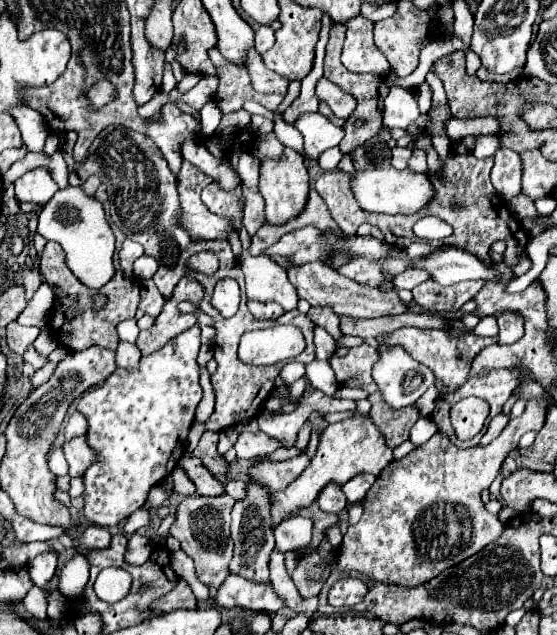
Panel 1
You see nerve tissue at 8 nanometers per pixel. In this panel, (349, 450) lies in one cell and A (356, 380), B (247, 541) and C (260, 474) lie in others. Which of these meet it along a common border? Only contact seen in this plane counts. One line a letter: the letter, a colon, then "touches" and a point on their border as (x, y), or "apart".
A: apart
B: touches (268, 512)
C: touches (292, 480)

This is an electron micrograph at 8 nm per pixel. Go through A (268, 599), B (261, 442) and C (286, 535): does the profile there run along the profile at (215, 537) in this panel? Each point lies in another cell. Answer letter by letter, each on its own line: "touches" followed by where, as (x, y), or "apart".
A: touches (222, 583)
B: apart
C: apart

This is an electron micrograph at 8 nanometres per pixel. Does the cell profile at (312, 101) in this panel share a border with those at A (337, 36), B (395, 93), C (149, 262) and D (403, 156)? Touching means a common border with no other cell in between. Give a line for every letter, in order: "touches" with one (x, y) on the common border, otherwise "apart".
A: touches (325, 49)
B: apart
C: apart
D: apart

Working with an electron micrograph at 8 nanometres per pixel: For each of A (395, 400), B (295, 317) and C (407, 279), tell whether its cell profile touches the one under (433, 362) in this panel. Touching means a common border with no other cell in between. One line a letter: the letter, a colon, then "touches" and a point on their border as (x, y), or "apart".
A: touches (408, 355)
B: apart
C: apart

